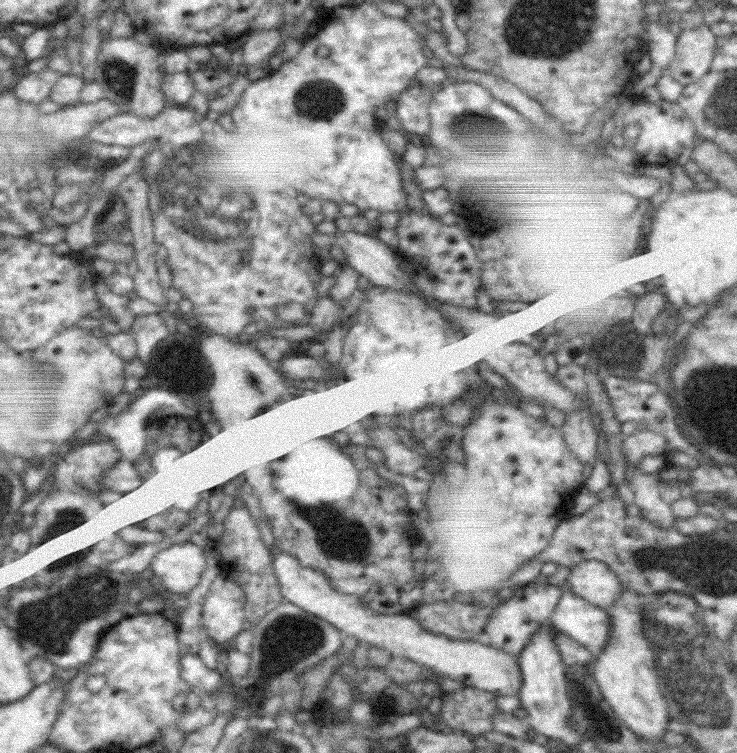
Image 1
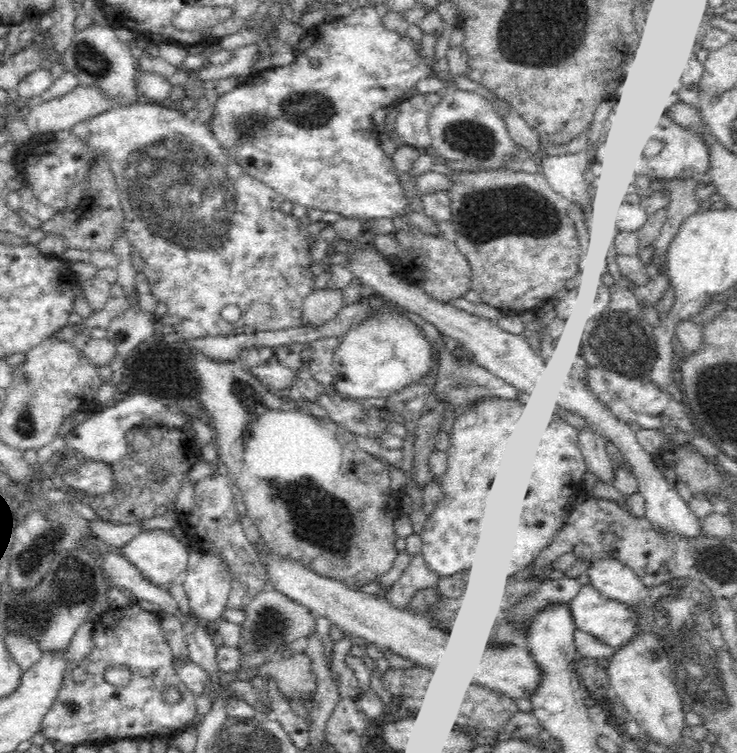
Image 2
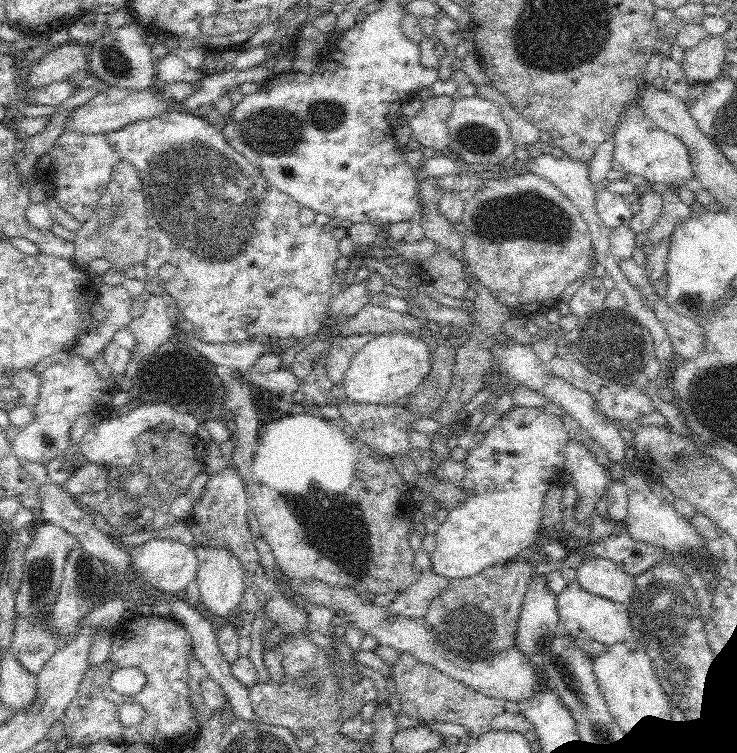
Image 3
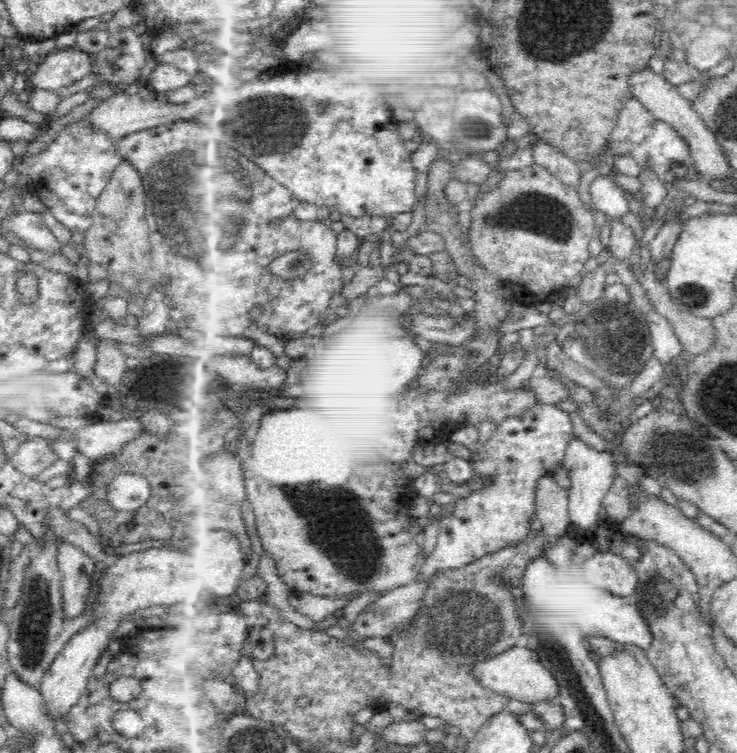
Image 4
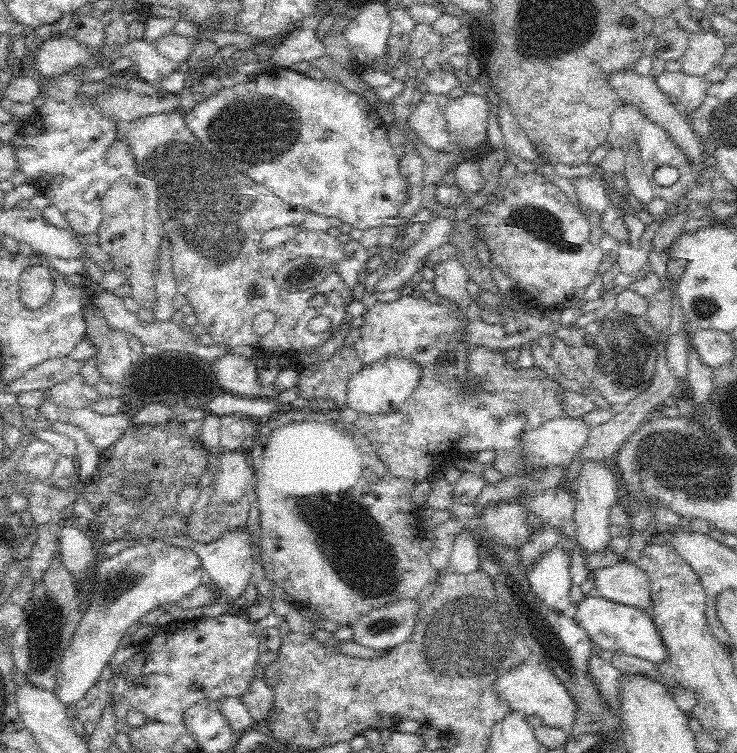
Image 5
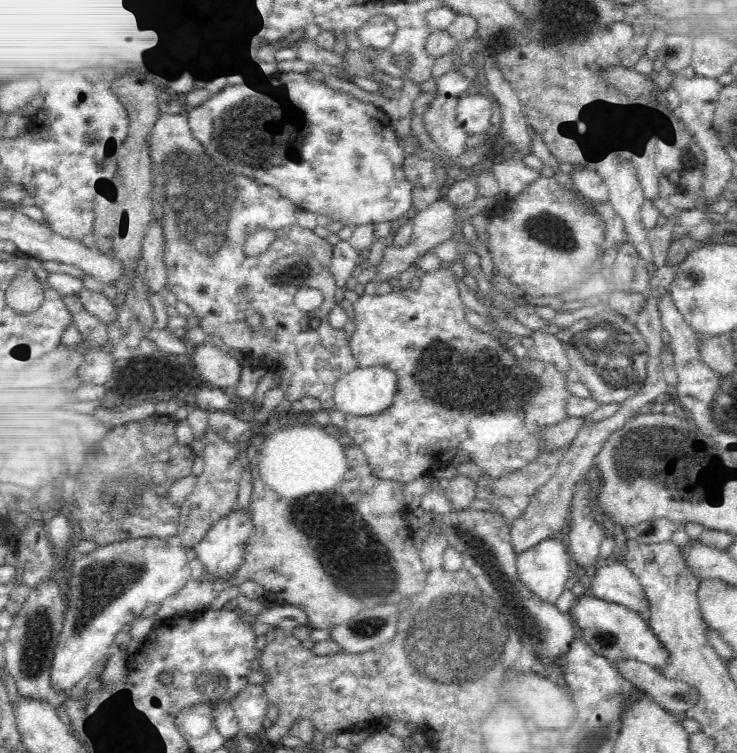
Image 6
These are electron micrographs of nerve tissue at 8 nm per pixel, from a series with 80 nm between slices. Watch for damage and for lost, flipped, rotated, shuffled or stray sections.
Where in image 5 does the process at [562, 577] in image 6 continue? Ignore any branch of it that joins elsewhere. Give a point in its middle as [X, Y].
[551, 581]

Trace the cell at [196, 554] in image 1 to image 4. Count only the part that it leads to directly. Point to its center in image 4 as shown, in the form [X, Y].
[158, 578]

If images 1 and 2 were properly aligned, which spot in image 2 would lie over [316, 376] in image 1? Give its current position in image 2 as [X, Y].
[309, 386]

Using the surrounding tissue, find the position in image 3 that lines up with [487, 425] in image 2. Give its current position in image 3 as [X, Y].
[499, 429]

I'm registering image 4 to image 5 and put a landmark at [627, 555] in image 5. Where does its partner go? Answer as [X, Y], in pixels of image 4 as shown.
[617, 545]

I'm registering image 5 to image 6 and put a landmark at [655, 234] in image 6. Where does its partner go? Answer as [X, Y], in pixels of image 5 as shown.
[645, 232]

